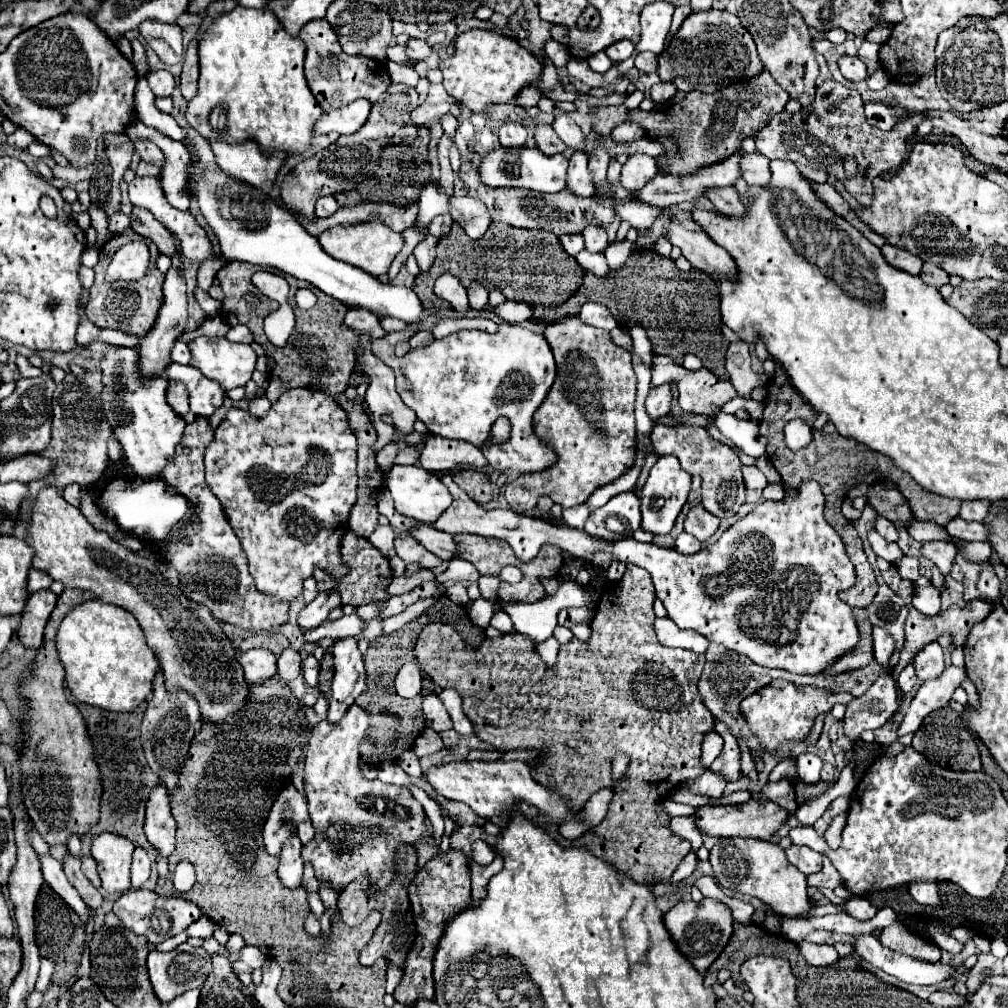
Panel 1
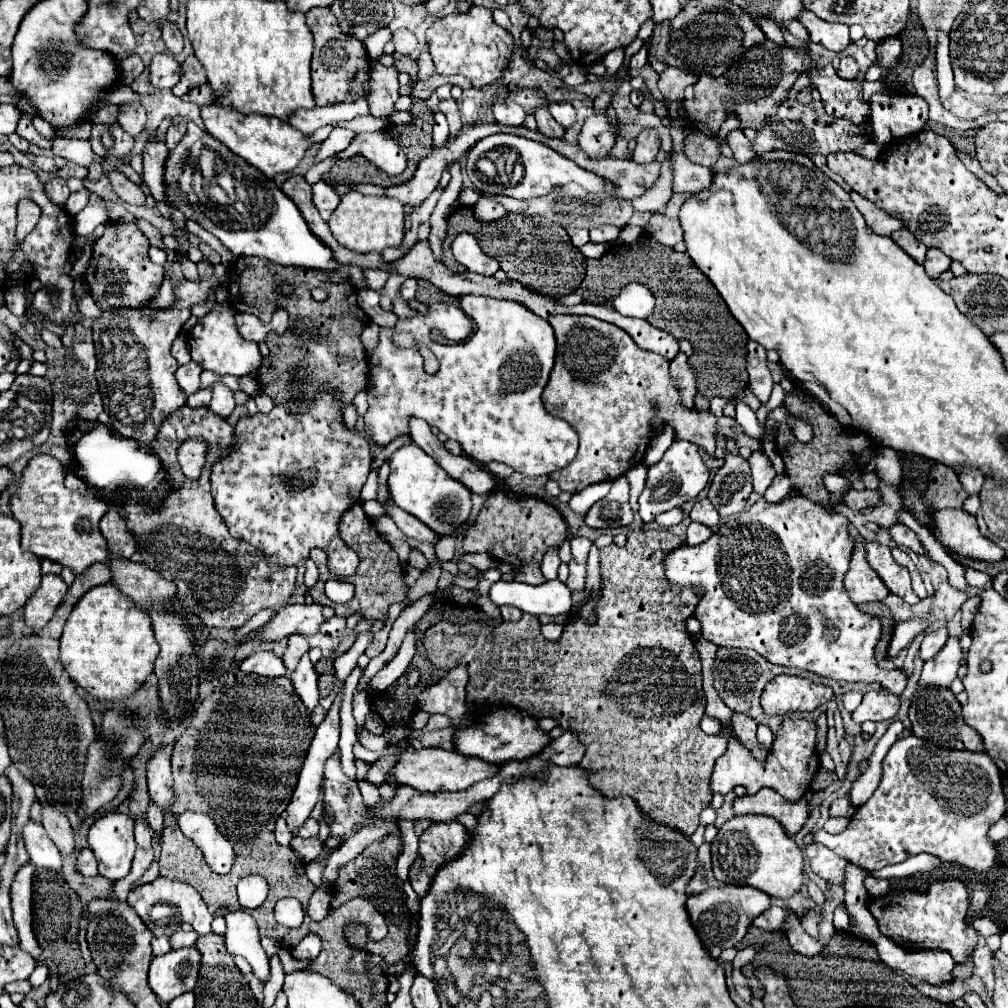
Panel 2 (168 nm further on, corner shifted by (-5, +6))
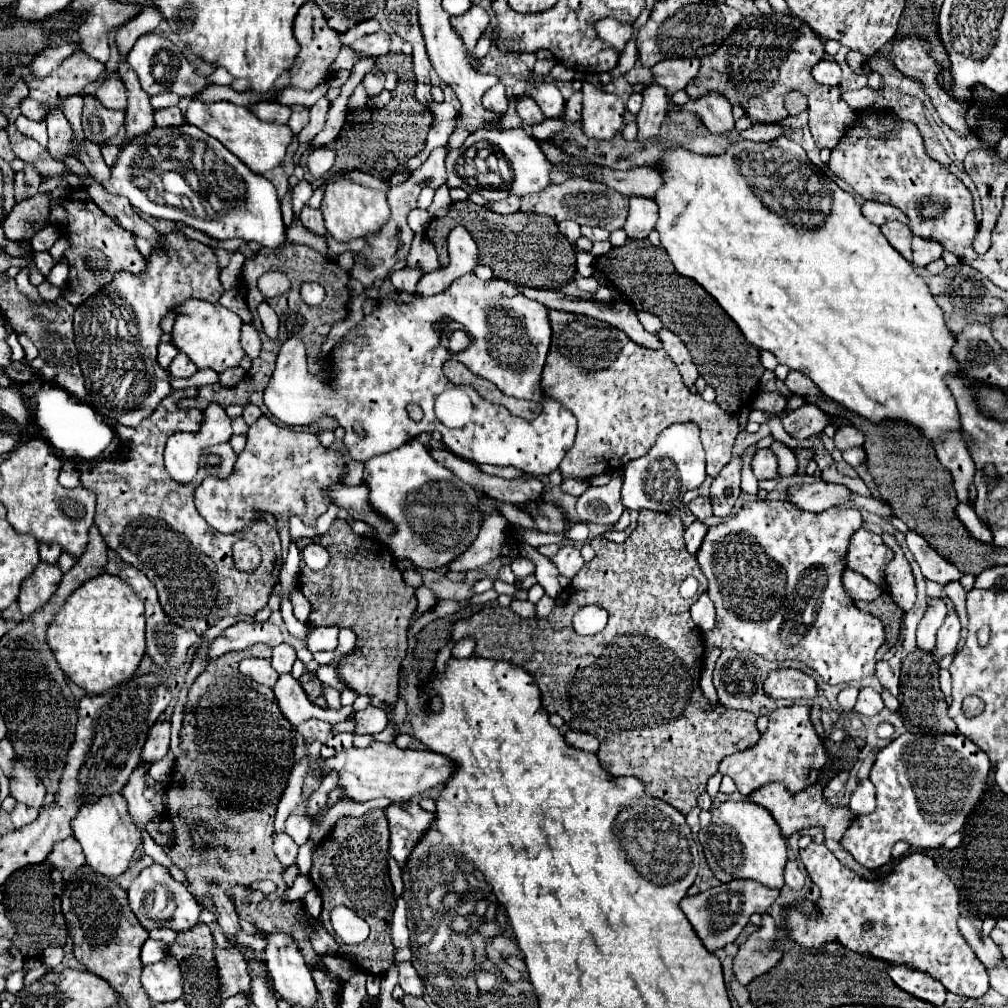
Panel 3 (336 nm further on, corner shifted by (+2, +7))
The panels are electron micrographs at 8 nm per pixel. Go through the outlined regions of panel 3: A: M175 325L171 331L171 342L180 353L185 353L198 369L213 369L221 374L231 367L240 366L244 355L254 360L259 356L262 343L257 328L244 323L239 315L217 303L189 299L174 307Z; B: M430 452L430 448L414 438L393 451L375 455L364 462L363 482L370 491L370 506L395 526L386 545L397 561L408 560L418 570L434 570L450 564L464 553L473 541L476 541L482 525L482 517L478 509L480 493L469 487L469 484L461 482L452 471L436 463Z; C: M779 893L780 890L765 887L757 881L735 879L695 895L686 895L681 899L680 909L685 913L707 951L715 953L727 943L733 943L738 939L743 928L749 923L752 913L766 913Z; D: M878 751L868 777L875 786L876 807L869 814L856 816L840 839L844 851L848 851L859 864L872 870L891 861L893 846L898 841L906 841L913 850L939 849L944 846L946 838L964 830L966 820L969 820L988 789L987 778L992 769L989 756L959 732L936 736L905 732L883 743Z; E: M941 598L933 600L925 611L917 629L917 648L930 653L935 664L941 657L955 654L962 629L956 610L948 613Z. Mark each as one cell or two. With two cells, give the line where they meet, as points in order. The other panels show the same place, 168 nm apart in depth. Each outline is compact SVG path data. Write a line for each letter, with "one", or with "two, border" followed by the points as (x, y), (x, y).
A: two, border (243, 322), (239, 329), (239, 339), (241, 348), (246, 354)
B: one
C: one
D: one
E: two, border (948, 613), (936, 630), (934, 647), (930, 653)

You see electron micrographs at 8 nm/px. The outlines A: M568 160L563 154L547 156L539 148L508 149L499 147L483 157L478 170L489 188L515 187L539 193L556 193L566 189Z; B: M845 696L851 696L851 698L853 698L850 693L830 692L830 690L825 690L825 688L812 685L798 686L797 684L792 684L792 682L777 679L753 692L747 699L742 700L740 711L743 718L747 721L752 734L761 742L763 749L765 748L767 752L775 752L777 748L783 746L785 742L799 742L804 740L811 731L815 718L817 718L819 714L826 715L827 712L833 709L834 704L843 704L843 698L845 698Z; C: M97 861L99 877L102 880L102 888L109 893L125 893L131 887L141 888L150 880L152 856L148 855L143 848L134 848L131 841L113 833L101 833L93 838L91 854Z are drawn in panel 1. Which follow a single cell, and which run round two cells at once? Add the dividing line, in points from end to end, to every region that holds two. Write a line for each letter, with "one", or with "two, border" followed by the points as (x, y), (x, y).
A: one
B: one
C: two, border (134, 848), (131, 854), (129, 869), (129, 878), (132, 886)

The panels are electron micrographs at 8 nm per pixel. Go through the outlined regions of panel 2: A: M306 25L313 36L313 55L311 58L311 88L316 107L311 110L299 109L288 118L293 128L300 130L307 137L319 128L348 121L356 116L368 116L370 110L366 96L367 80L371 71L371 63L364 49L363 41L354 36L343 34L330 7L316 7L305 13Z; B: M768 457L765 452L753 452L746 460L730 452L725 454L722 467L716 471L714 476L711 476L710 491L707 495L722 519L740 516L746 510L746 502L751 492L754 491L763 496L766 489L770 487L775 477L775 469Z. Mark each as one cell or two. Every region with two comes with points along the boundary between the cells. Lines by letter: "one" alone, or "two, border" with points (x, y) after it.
A: two, border (364, 99), (359, 98), (316, 107)
B: two, border (748, 459), (751, 475), (753, 490)

